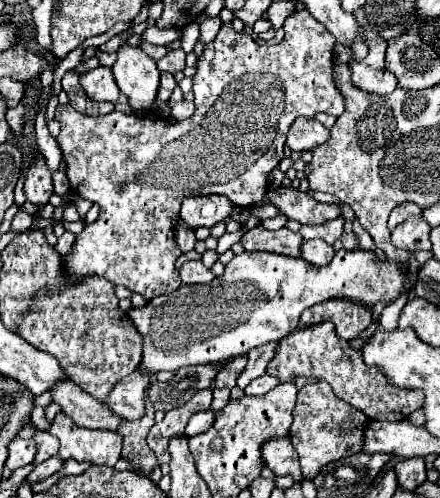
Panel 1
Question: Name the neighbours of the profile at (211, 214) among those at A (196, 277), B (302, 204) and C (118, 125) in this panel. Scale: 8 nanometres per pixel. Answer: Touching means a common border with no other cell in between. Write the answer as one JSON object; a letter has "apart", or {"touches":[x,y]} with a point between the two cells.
{"A":"apart","B":"apart","C":{"touches":[206,195]}}

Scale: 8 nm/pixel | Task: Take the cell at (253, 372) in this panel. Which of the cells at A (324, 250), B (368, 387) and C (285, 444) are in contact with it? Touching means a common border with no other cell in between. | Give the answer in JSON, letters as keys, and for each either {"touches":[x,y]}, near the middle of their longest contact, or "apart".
{"A":"apart","B":{"touches":[271,357]},"C":"apart"}

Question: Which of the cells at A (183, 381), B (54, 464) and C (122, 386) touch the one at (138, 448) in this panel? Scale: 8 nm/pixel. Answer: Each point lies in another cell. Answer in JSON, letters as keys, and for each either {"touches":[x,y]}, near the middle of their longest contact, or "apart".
{"A":{"touches":[150,400]},"B":"apart","C":{"touches":[143,408]}}

